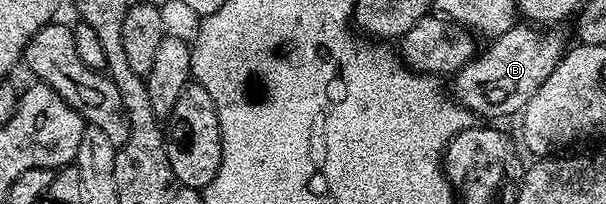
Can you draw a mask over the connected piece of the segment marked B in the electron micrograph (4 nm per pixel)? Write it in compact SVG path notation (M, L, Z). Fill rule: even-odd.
M516 24L509 28L499 38L490 39L488 50L480 49L471 61L466 62L461 67L459 73L454 75L455 90L453 97L462 109L470 112L472 115L480 114L480 119L491 120L487 118L507 118L510 114L518 115L533 100L533 92L549 80L549 72L557 68L559 61L563 59L565 51L568 49L569 41L562 34L559 28L536 28L531 24Z

